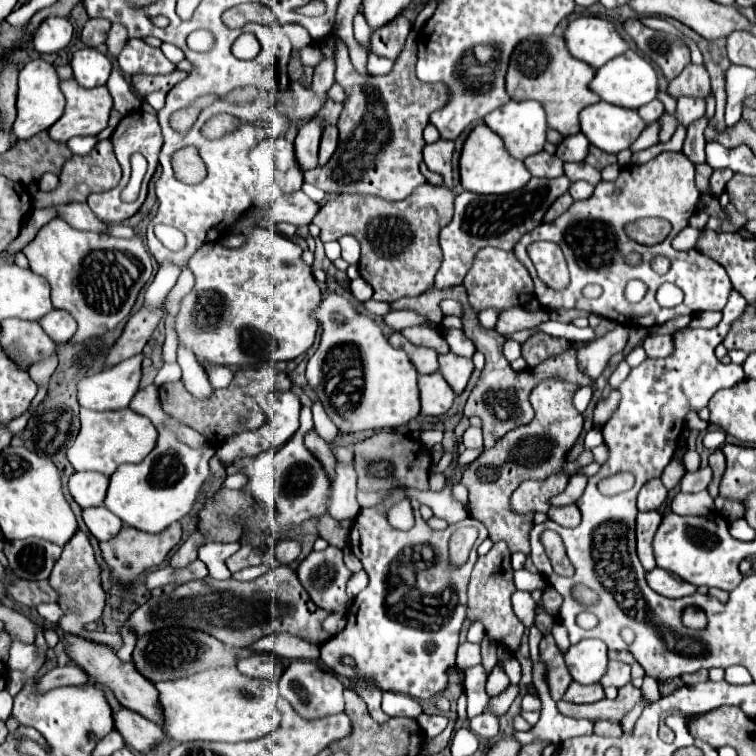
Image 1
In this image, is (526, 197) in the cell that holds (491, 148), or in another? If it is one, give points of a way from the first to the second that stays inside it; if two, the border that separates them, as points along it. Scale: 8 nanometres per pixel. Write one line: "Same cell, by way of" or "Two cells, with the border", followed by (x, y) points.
Two cells, with the border (465, 190), (473, 191), (479, 194), (508, 194), (512, 191), (517, 191), (518, 189), (525, 187), (528, 184), (528, 181), (533, 176)

